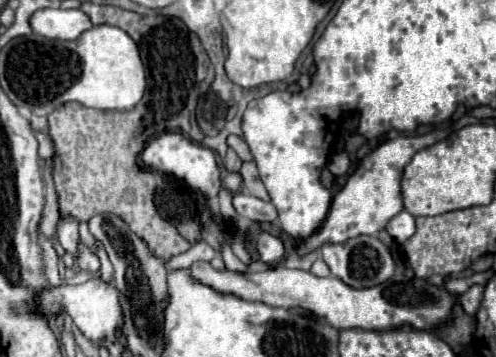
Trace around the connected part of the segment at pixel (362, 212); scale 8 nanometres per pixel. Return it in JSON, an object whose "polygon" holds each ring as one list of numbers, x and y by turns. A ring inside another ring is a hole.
{"polygon":[[431,131,425,135,405,135,405,137,397,137,397,139,381,143,375,151,371,151,365,159,359,161,357,169,347,179,345,187,333,197,325,223,321,223,321,227,311,237,303,239,295,247,295,251,299,255,307,255,311,251,317,251,325,243,345,243,347,239,353,239,359,235,375,235,377,231,385,229,389,219,403,211,401,173,405,163,409,163,409,159,417,151,445,139,447,135,449,131]]}

